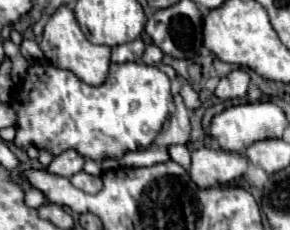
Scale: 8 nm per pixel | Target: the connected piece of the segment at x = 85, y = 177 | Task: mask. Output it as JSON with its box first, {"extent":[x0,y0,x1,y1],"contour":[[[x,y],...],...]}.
{"extent":[70,172,102,194],"contour":[[[86,172],[74,174],[74,176],[70,178],[70,182],[72,182],[76,188],[80,188],[80,190],[84,190],[84,192],[88,192],[88,194],[96,194],[96,192],[102,190],[102,178],[100,178],[100,176],[86,174]]]}

